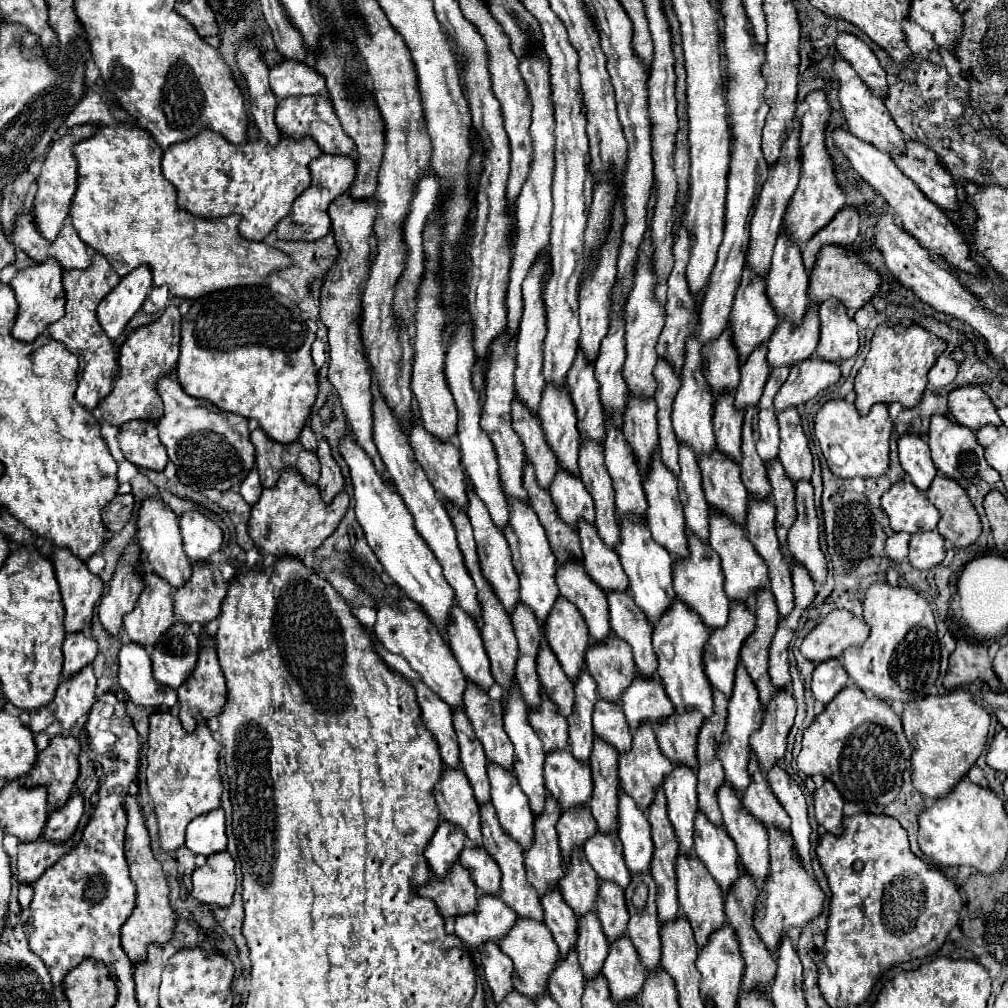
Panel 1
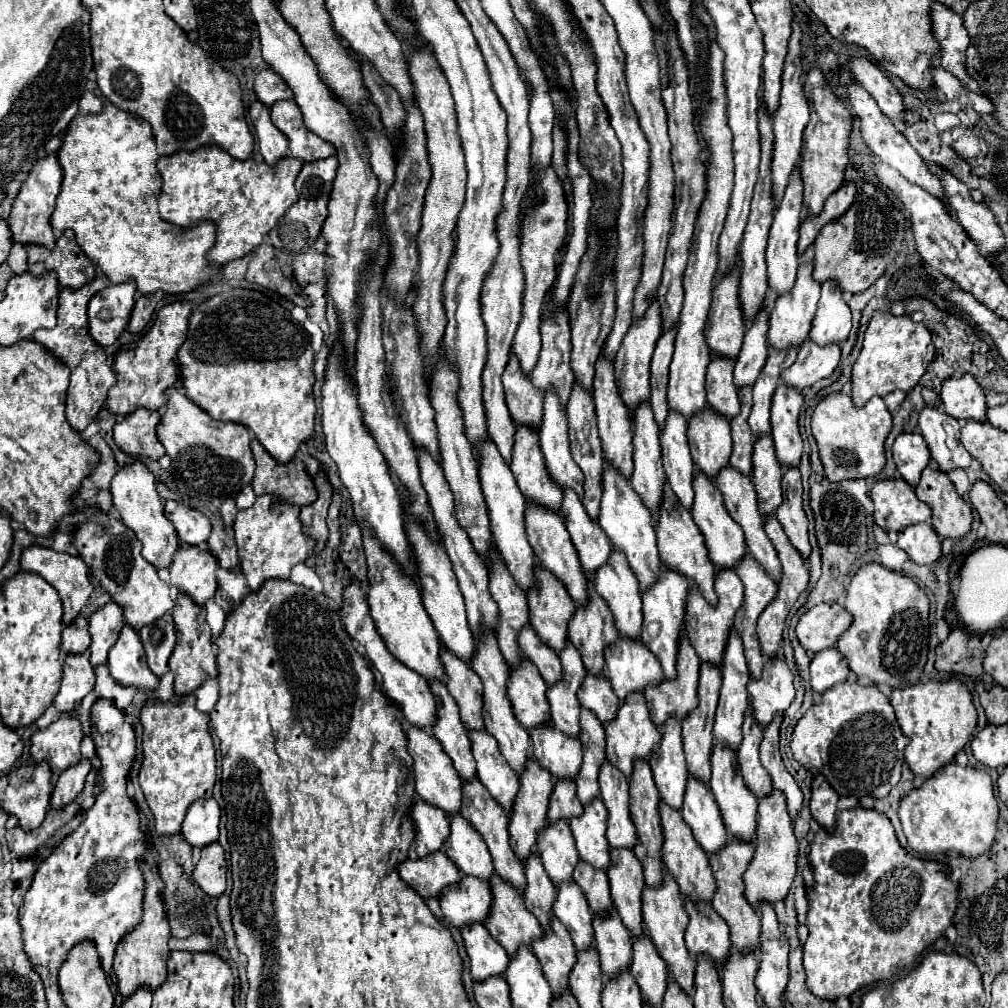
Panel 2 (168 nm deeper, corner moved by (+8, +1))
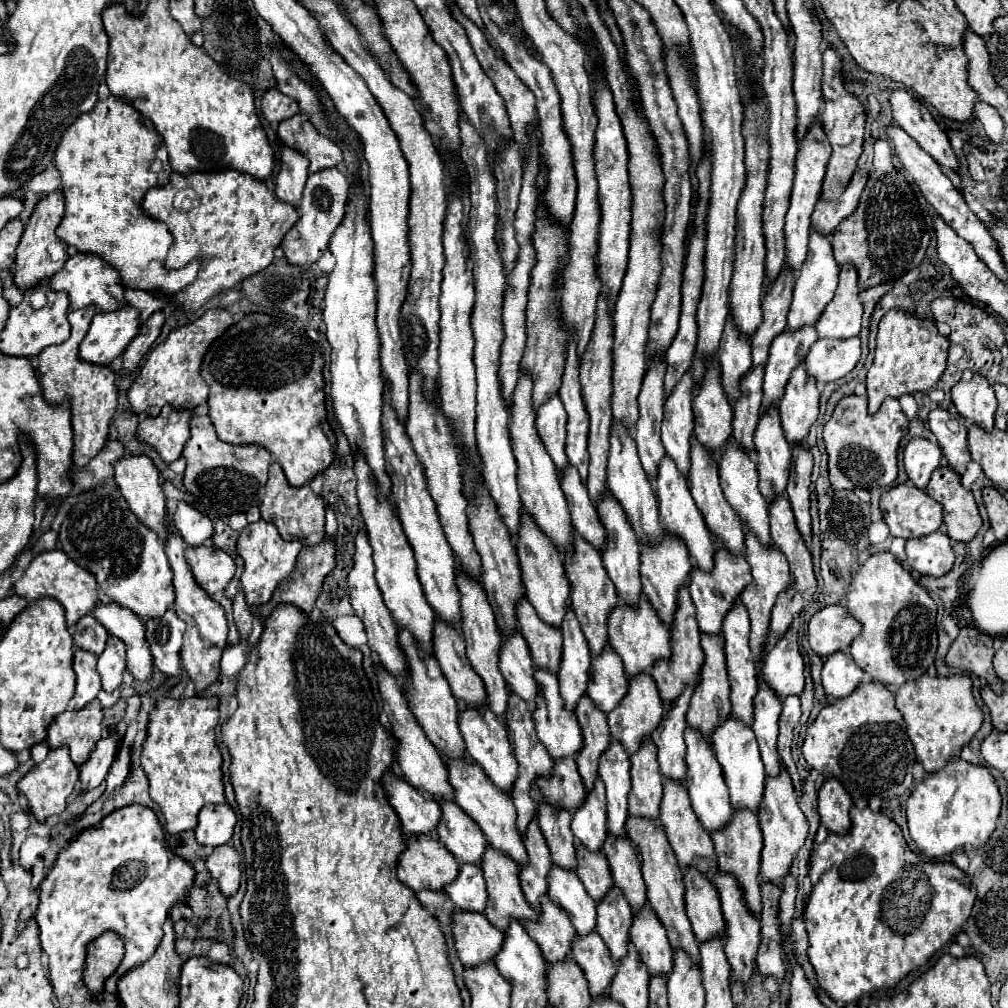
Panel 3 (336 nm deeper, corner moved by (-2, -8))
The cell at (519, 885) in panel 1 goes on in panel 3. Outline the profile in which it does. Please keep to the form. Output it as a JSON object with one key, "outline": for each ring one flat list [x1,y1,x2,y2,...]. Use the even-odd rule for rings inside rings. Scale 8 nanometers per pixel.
{"outline":[[445,759,445,761,449,765,449,781,455,787,455,803,481,827,487,843,493,849,503,851,505,855,515,859,515,863,519,867,525,867,527,865,527,849,523,845,523,839,519,839,519,833,515,831,517,811,515,811,511,797,505,795,503,791,499,791,477,763,469,761,469,759,465,759,465,761]]}

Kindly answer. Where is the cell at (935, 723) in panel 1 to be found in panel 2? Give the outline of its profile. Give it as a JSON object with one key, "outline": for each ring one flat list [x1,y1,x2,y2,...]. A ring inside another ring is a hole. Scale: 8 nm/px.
{"outline":[[925,680,905,688,893,688,891,706,895,708,899,726,909,738,905,748,905,762,911,772,923,778,933,776,941,766,949,764,955,754,971,740,971,734,977,726,977,710,973,706,973,696,969,688,957,680]]}

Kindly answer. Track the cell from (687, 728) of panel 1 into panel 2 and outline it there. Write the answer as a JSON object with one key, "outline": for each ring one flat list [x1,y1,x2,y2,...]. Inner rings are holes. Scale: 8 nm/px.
{"outline":[[681,630,675,680,663,680,661,686,649,686,649,690,645,690,651,720,657,728,661,728,671,714,683,720,697,706,699,664,693,646,689,646,689,638,685,638,685,630]]}

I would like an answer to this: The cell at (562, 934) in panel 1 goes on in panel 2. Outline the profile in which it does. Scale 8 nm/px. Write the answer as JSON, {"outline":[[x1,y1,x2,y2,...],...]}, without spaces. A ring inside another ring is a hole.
{"outline":[[533,852,529,856,529,862,525,862,525,874,525,906,539,920,541,928,549,930,549,918,553,914,555,902,555,886,551,878,545,874,545,868,541,866,541,858,537,858,537,852]]}

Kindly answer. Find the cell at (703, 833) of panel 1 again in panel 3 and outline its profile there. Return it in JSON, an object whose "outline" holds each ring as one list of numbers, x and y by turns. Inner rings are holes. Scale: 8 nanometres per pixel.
{"outline":[[687,729,687,735,685,735,685,743,687,743,687,791,689,791,689,797,691,797,691,807,697,815,697,819,701,821,701,825,713,833,713,831,719,831,723,827,727,827,727,823,731,823,731,817,733,817,733,811,731,811,731,805,727,803,727,785,723,783,723,773,721,773,721,767,713,755,713,749,707,747,707,743,699,743,699,735,695,735,695,731]]}

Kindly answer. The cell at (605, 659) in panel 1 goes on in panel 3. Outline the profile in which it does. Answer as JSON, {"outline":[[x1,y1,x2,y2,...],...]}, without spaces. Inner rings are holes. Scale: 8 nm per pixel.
{"outline":[[575,533,575,559,571,559,571,563,565,563,565,571,571,583,571,603,573,603,573,611,581,623,583,635,589,643,591,655,597,657,599,653,603,653,605,645,607,645,607,621,611,611,619,605,619,597,617,591,609,579,609,575,605,573,603,561,601,561,601,553,595,551,589,543,585,543,579,533]]}

